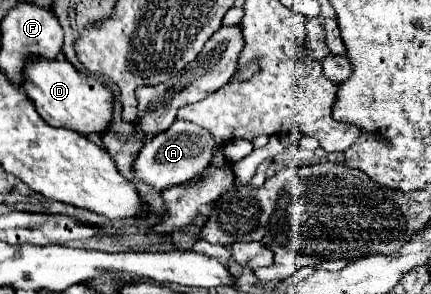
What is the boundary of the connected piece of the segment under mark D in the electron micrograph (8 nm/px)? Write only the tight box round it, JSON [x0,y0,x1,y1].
[22,56,114,136]

